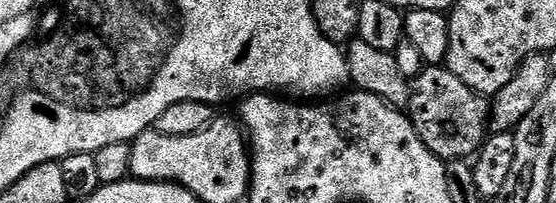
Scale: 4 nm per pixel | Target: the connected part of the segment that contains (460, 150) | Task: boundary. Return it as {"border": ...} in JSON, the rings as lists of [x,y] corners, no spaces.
{"border":[[[427,67],[411,81],[406,114],[421,143],[443,162],[474,158],[489,133],[489,101],[475,93],[445,67]]]}

